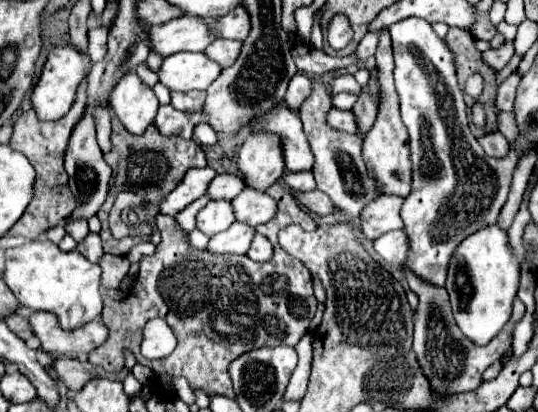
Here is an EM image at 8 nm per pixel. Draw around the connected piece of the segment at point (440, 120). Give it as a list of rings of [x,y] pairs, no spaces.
[[[410,17],[388,27],[394,51],[394,83],[400,95],[402,121],[410,135],[412,153],[412,193],[406,197],[400,217],[410,239],[408,267],[428,279],[444,285],[446,265],[456,245],[474,231],[496,223],[506,203],[512,171],[518,155],[510,147],[506,159],[490,159],[468,129],[468,113],[462,89],[456,77],[454,55],[428,21]]]

